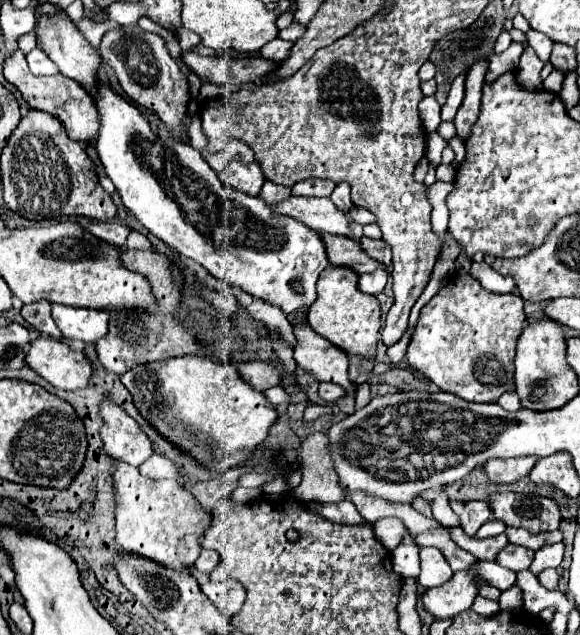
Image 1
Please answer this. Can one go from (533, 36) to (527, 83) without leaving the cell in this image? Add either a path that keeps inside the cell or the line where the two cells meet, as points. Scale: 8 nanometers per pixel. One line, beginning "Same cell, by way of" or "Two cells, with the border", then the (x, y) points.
Two cells, with the border (528, 46), (532, 46), (532, 49), (536, 51), (538, 57), (545, 64)

